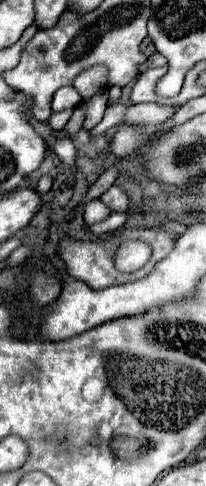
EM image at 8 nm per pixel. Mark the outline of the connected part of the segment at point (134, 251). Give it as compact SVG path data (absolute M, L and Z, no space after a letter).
M126 240L114 254L114 264L120 272L136 272L150 260L150 246L142 240Z

